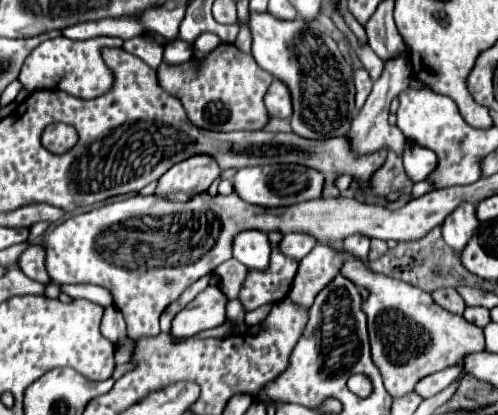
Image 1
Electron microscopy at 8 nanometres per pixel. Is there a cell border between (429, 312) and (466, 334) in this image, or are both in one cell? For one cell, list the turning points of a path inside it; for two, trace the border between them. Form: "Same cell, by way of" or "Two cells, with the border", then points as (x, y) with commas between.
Same cell, by way of (445, 326)

